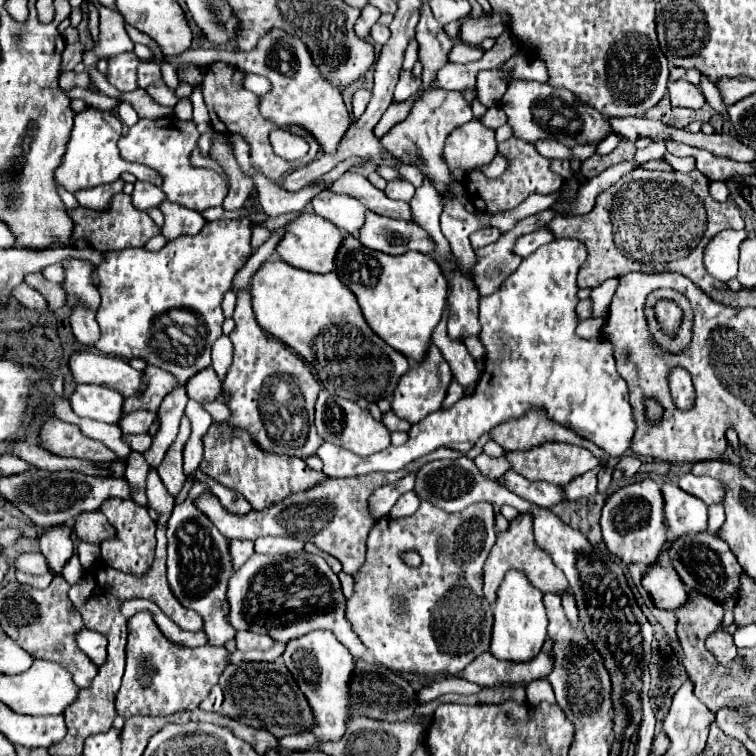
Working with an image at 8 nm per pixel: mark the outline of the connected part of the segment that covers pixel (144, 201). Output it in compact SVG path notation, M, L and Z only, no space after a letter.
M134 182L134 192L132 192L132 204L138 210L150 210L150 208L160 208L160 200L166 198L160 186L154 186L150 182Z

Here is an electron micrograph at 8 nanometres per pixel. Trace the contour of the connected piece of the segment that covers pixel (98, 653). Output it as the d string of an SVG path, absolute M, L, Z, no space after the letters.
M84 628L78 636L78 646L82 652L88 654L88 658L96 664L96 666L102 666L106 662L106 638L100 634L100 632L94 632L94 630L88 630Z

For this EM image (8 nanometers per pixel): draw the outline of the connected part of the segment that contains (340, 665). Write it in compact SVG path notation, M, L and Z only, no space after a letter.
M310 632L306 636L290 640L282 658L292 676L296 678L302 694L310 702L314 726L292 736L280 737L280 746L288 752L310 752L318 750L322 742L338 742L344 736L346 722L350 718L348 686L354 672L354 656L330 632Z

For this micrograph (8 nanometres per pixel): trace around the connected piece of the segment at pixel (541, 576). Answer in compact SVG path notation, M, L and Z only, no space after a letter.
M514 518L510 522L508 530L498 532L496 544L492 546L492 552L484 564L484 596L490 604L496 602L496 588L500 586L504 572L508 572L512 568L526 572L530 582L543 593L562 594L562 592L570 592L568 582L564 580L564 574L550 562L550 556L542 548L536 546L530 518Z

